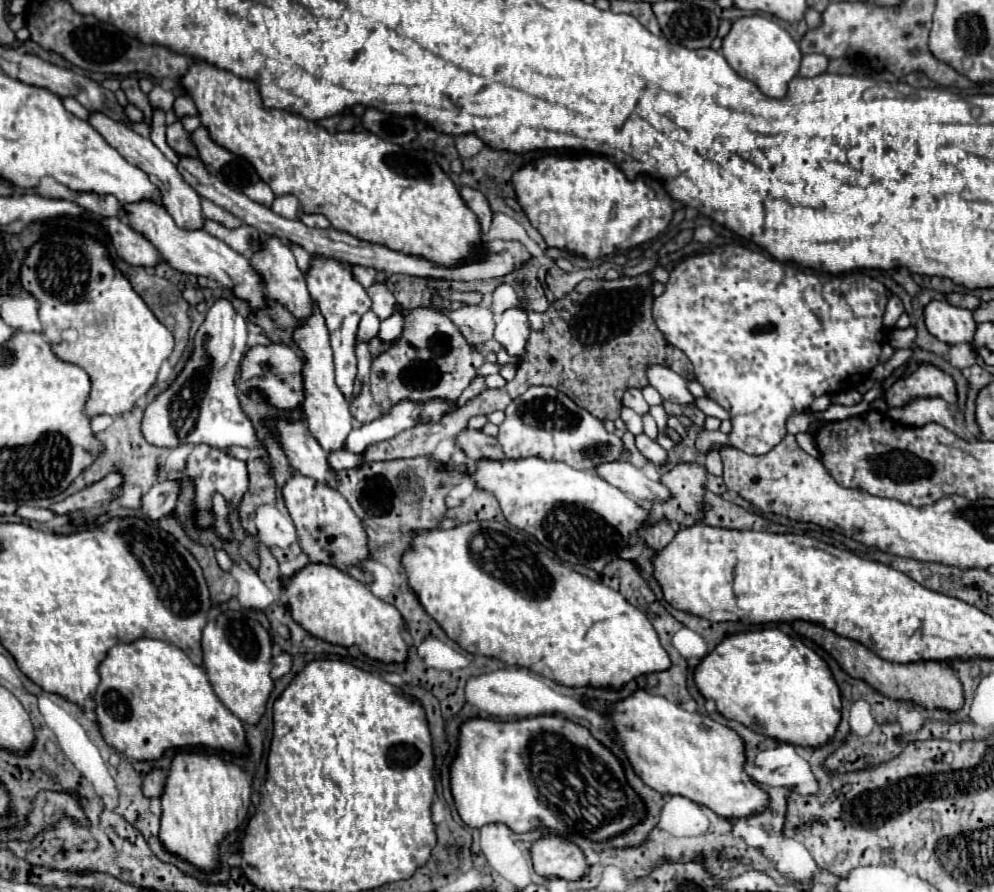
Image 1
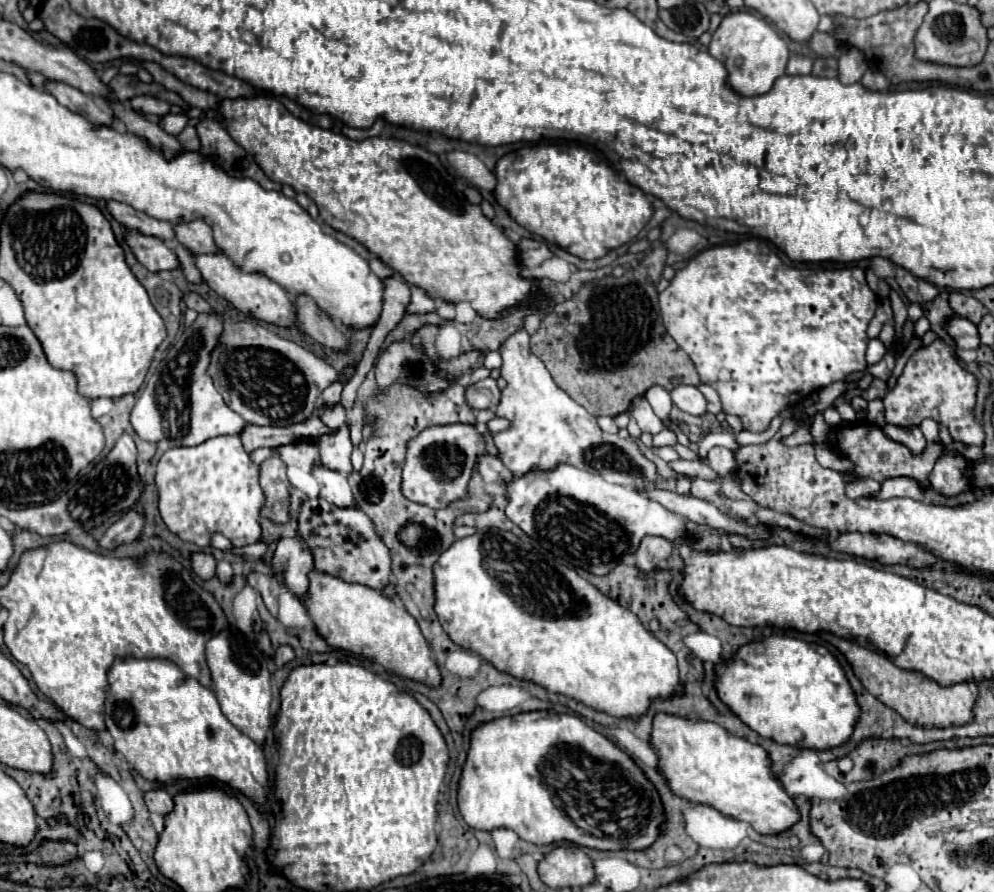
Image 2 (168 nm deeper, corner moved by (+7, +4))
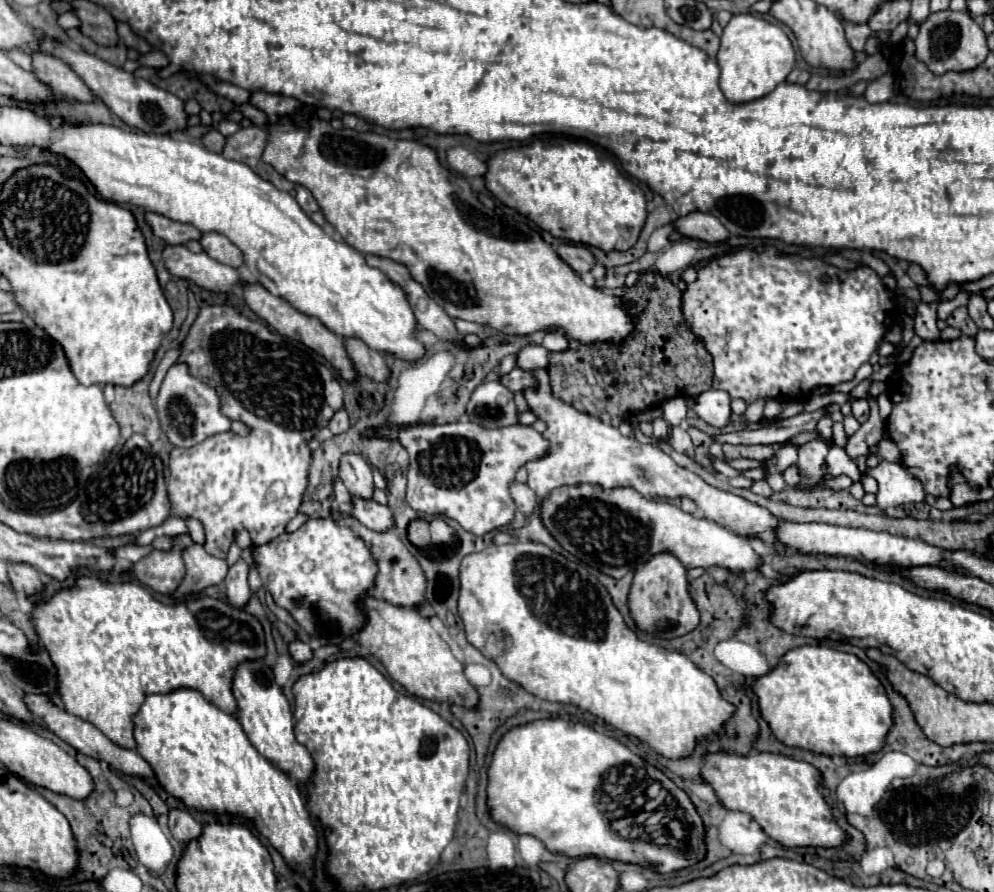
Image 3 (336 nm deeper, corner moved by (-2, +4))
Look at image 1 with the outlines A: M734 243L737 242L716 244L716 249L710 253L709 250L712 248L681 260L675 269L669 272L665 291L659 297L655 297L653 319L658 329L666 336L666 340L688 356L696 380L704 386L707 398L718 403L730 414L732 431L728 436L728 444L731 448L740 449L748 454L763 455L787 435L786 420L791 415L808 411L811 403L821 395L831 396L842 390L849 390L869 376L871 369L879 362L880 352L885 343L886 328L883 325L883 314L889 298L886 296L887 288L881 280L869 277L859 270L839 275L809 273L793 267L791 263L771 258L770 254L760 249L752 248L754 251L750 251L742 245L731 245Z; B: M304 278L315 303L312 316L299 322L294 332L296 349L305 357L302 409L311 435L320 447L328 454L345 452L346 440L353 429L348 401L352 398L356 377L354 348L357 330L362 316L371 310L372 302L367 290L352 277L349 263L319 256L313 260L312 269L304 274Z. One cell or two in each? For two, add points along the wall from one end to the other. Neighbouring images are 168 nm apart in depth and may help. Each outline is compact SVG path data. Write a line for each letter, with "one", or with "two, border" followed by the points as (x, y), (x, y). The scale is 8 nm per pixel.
A: one
B: two, border (315, 301), (323, 317), (329, 338), (333, 360), (334, 384), (347, 401)

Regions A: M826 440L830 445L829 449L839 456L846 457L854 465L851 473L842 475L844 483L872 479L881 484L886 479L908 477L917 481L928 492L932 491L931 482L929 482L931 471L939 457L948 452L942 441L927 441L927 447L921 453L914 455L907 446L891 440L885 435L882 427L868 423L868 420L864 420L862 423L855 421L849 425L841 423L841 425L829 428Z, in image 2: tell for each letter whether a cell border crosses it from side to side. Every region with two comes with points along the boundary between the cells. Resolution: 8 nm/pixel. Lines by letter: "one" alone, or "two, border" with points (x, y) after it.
A: one

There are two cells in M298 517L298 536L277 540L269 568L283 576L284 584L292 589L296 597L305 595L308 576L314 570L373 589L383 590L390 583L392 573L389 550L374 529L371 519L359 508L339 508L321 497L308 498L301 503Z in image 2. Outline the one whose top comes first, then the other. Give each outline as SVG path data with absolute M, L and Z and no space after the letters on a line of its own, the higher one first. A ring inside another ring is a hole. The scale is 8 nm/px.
M317 497L305 499L299 507L298 537L306 542L314 557L314 570L339 577L351 584L383 590L391 581L391 558L374 529L371 519L359 508L339 508Z
M279 538L276 551L270 562L270 570L283 576L284 584L292 589L296 597L305 595L308 588L308 576L314 571L314 557L306 542L295 538Z

